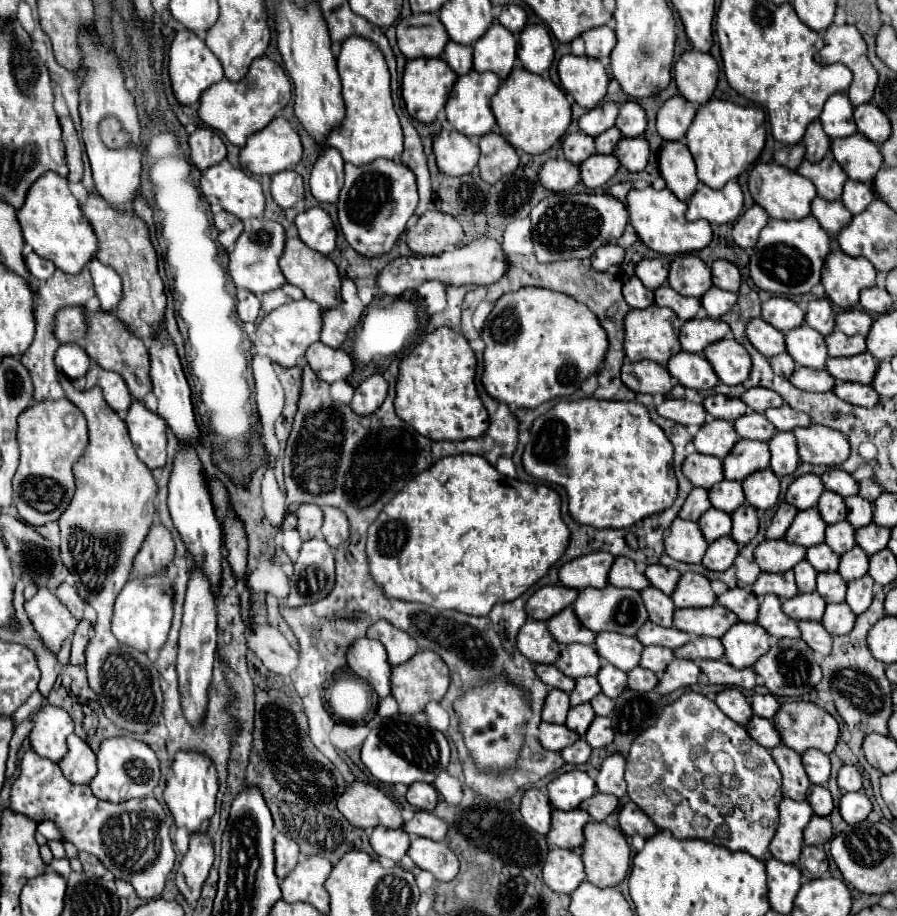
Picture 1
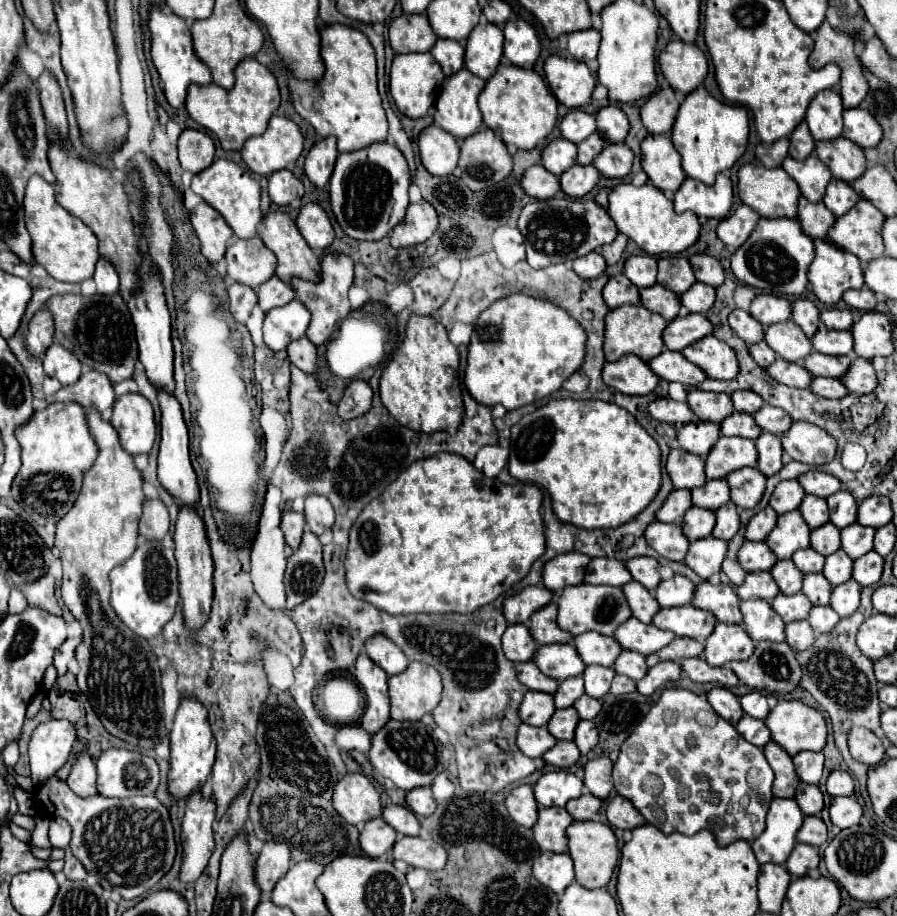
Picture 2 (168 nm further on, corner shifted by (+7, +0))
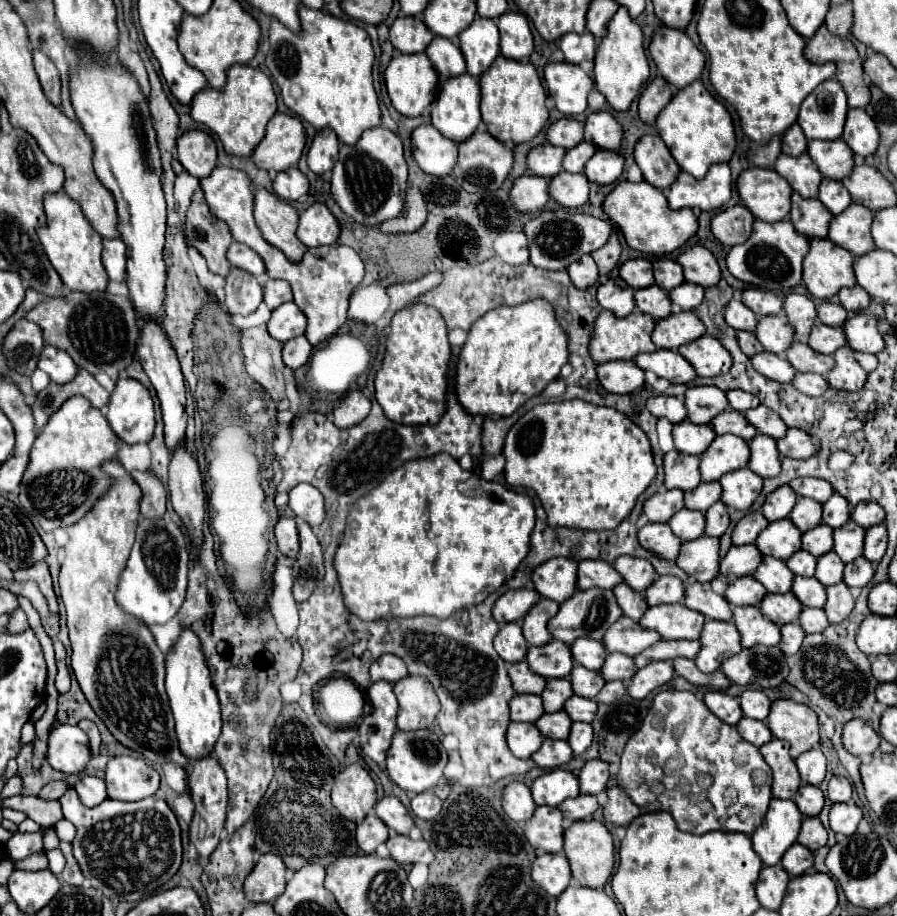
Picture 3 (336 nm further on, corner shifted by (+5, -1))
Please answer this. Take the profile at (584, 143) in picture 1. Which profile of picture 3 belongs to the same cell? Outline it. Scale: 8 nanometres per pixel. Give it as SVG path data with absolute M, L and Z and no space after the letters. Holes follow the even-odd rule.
M538 145L528 153L528 171L532 175L540 175L552 179L562 171L562 159L566 151L554 145Z

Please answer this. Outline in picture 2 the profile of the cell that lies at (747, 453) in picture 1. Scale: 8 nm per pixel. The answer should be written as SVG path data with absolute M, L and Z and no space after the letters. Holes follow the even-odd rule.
M720 436L714 448L706 458L707 480L726 478L726 476L708 476L708 474L730 474L746 466L756 466L756 448L748 438L728 438Z

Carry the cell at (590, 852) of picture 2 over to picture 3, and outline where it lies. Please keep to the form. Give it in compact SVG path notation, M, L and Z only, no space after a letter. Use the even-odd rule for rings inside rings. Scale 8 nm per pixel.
M576 821L564 831L564 851L572 867L572 877L582 887L600 889L610 879L614 869L614 845L612 835L600 821Z

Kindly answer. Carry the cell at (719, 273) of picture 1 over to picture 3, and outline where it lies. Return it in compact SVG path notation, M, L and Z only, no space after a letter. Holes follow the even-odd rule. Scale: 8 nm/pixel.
M692 247L678 257L678 263L684 267L686 281L720 281L720 267L716 257L706 247Z

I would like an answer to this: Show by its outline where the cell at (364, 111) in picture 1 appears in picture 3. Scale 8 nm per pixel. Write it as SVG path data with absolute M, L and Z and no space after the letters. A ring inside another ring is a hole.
M308 7L300 9L300 19L302 19L302 33L298 35L288 31L276 19L272 19L270 37L266 43L266 67L274 77L274 81L278 83L286 107L290 107L304 121L308 121L316 131L330 127L344 145L354 145L366 129L372 129L382 121L378 95L372 85L374 51L370 37L362 27L350 21L342 21L330 13L314 11Z

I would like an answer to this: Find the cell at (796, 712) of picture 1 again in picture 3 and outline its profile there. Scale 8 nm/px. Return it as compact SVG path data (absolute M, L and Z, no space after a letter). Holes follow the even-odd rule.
M778 699L772 703L766 725L776 739L790 743L790 755L796 759L800 753L820 747L818 715L796 701Z

